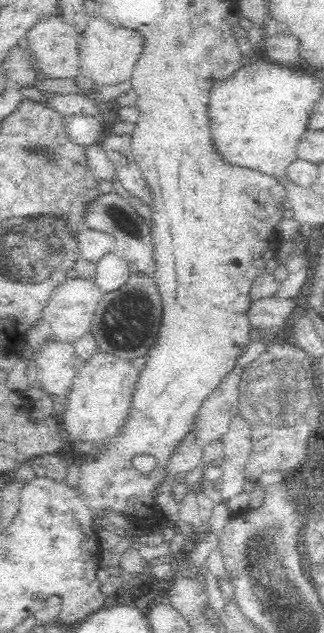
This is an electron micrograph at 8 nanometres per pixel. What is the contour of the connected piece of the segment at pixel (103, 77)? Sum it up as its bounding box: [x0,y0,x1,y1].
[77,16,142,87]

